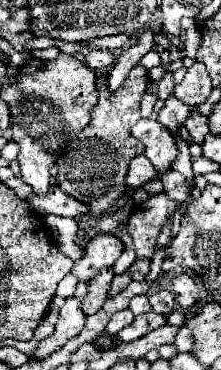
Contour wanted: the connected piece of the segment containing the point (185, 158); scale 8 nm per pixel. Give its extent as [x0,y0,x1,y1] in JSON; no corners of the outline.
[173,135,195,181]

